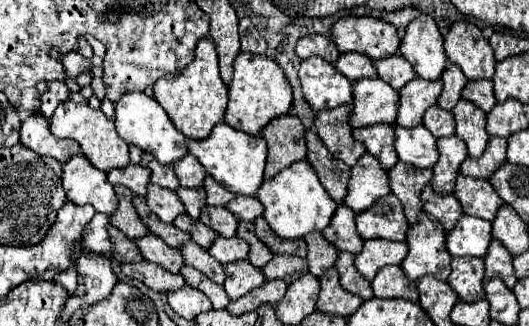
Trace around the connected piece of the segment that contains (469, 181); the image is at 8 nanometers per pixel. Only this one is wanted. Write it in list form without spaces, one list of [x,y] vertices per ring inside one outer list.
[[[461,176],[455,184],[455,196],[463,204],[463,212],[483,220],[493,220],[501,208],[501,198],[485,178]]]

